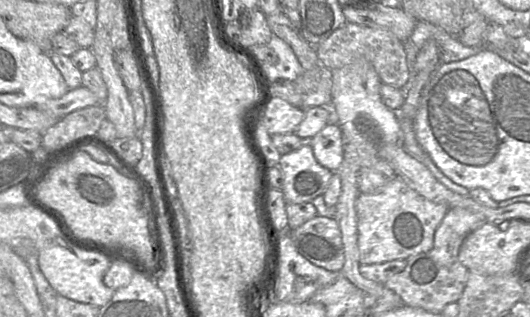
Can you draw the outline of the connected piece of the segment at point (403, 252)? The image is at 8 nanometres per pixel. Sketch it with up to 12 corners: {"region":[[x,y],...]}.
{"region":[[395,177],[355,201],[362,265],[433,247],[449,207]]}

